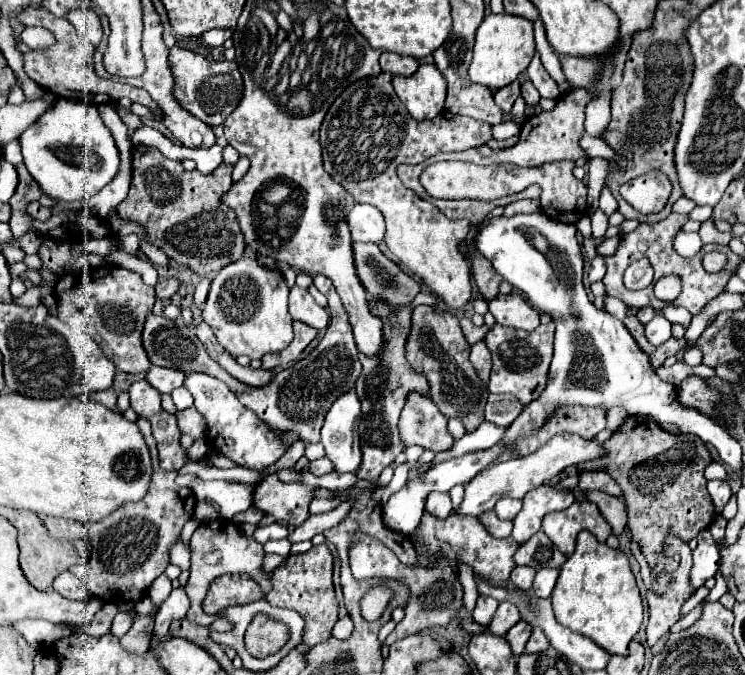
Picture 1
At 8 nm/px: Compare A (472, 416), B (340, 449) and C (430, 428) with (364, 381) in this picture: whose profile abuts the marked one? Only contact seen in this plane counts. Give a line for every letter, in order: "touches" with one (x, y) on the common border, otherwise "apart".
A: touches (406, 358)
B: touches (358, 428)
C: touches (401, 411)

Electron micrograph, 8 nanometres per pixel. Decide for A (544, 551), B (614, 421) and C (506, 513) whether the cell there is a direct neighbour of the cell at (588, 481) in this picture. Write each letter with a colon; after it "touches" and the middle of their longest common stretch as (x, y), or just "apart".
A: apart
B: apart
C: apart

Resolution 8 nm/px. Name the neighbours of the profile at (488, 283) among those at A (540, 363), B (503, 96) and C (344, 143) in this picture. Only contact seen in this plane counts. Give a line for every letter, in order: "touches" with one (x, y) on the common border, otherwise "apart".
A: apart
B: apart
C: touches (471, 272)

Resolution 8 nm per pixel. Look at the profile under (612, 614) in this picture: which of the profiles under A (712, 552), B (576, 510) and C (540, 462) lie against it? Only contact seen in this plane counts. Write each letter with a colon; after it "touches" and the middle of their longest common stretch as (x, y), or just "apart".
A: apart
B: touches (590, 533)
C: apart

